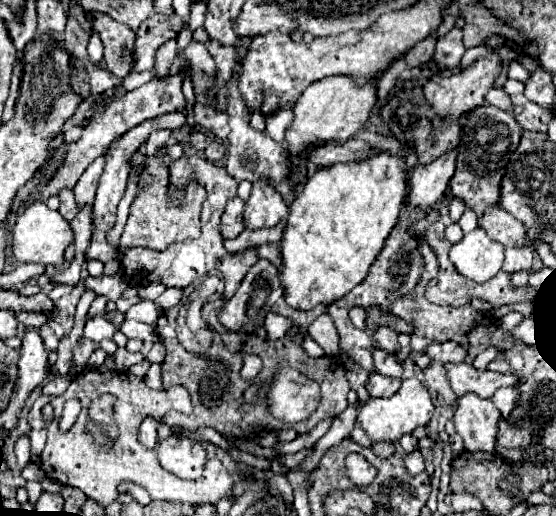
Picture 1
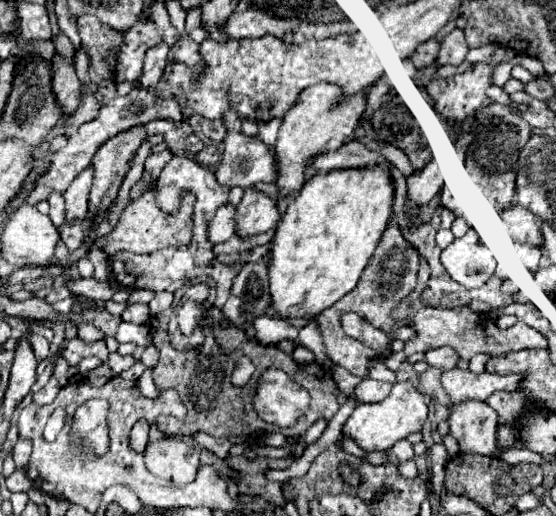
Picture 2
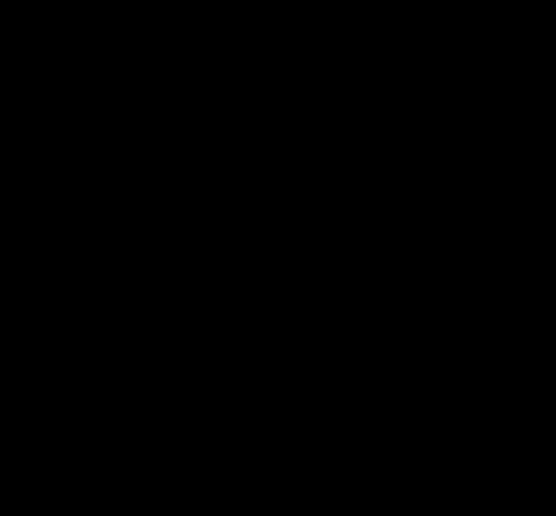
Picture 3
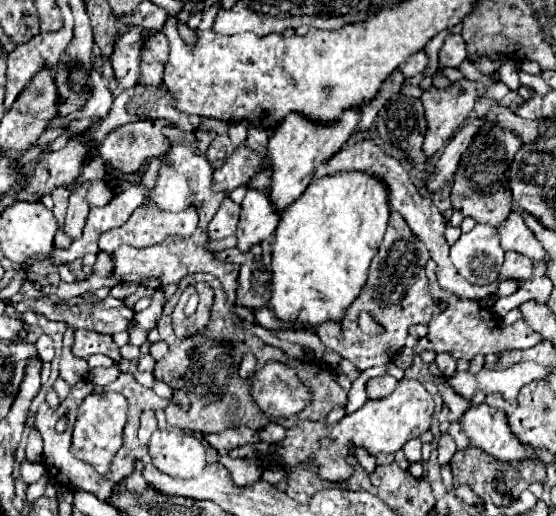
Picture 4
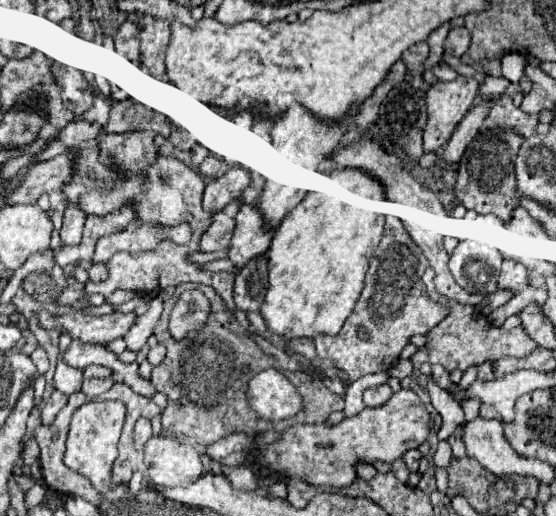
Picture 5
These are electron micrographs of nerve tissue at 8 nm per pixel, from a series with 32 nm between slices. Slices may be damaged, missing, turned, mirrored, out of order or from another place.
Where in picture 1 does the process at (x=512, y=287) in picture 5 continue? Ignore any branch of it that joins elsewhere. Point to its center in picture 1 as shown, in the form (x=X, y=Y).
(x=515, y=259)

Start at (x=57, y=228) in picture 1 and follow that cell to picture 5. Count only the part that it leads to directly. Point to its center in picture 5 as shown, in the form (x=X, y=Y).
(x=14, y=232)

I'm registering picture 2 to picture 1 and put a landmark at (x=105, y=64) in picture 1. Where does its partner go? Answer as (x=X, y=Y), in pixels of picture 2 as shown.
(x=94, y=71)

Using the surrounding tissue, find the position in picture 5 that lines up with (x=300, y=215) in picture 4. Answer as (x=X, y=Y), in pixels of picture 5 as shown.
(x=297, y=223)

